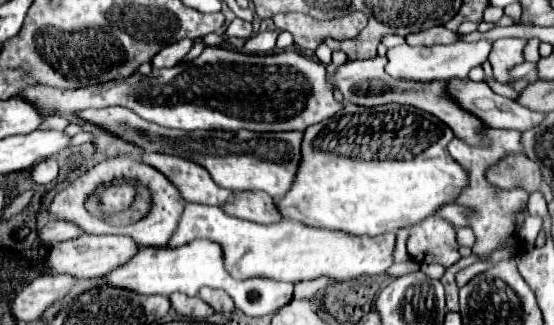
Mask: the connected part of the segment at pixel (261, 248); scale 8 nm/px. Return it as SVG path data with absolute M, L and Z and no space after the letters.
M188 203L178 221L178 227L168 249L182 247L192 239L210 239L222 247L224 267L234 279L274 279L300 283L318 277L334 277L336 281L350 281L360 275L380 275L392 265L392 251L396 243L394 233L376 237L354 237L346 233L332 233L326 229L310 229L298 221L280 221L272 225L258 225L226 215L220 207Z

